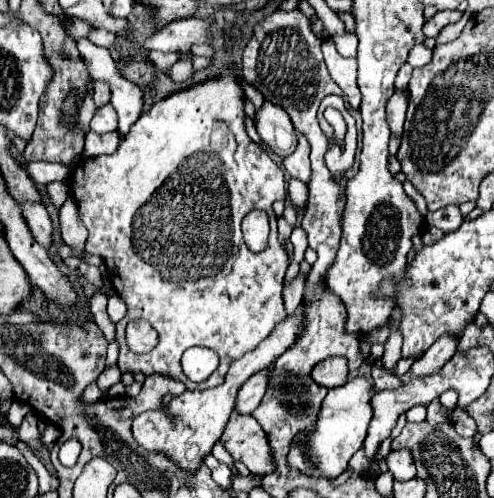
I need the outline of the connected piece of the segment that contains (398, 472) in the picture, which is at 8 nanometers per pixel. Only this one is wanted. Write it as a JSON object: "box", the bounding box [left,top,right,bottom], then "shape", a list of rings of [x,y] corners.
{"box":[387,450,417,480],"shape":[[[393,450],[387,456],[387,464],[389,464],[389,470],[393,472],[395,480],[411,480],[417,474],[415,462],[413,462],[413,456],[409,450]]]}

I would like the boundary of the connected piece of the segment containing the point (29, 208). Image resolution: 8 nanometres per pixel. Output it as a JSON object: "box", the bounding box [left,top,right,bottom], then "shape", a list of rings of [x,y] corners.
{"box":[19,202,53,248],"shape":[[[19,202],[19,208],[21,208],[23,220],[27,222],[33,238],[43,248],[47,248],[51,244],[53,226],[51,226],[51,220],[49,220],[49,214],[47,214],[45,206],[39,204],[39,202]]]}

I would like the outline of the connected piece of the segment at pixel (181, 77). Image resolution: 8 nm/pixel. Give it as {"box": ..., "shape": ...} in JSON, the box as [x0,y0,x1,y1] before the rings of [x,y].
{"box":[171,58,195,82],"shape":[[[183,58],[183,60],[179,60],[179,62],[171,68],[171,78],[173,78],[175,82],[185,82],[185,80],[189,80],[193,74],[195,74],[195,70],[193,70],[191,58]]]}

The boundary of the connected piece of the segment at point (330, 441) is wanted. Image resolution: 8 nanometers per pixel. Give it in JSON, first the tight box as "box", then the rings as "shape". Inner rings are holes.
{"box":[289,376,375,478],"shape":[[[363,376],[351,378],[345,386],[331,388],[319,410],[315,434],[309,438],[307,446],[301,446],[301,442],[297,442],[291,448],[289,464],[293,468],[309,472],[311,476],[327,476],[327,478],[339,476],[347,468],[351,456],[363,446],[371,422],[371,414],[373,414],[373,406],[371,406],[373,394],[375,394],[373,384]],[[303,450],[307,454],[303,454]]]}

